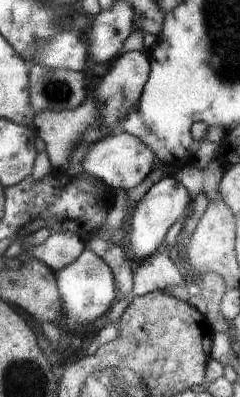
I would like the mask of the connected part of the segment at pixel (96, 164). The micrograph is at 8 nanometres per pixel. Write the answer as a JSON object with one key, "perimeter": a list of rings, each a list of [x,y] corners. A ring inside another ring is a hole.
{"perimeter":[[[117,131],[95,142],[85,154],[82,164],[86,174],[94,175],[110,188],[136,188],[156,168],[156,153],[137,136]]]}

